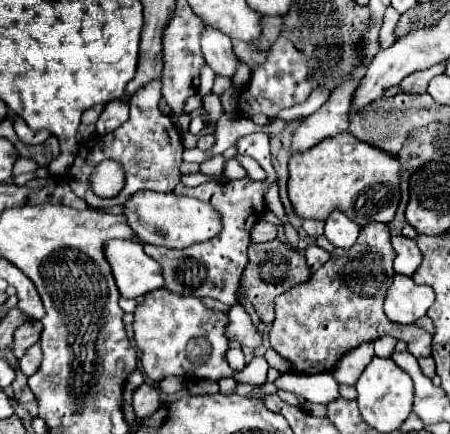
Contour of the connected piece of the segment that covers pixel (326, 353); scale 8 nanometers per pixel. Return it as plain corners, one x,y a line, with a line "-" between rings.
369,223
361,229
359,241
349,251
333,251
331,259
315,271
305,283
299,283
299,287
293,287
291,291
285,291
275,299
275,321
269,331
271,347
285,359
289,359
293,371
297,373
321,373
331,371
335,363
341,359
347,349
353,349
365,341
375,341
377,337
391,335
395,339
403,339
415,357
429,357
431,355
431,335
427,331
421,331
417,325
399,325
391,323
383,311
383,297
385,291
391,285
391,279
395,275
393,271
393,259
395,251
389,243
391,233
385,223

